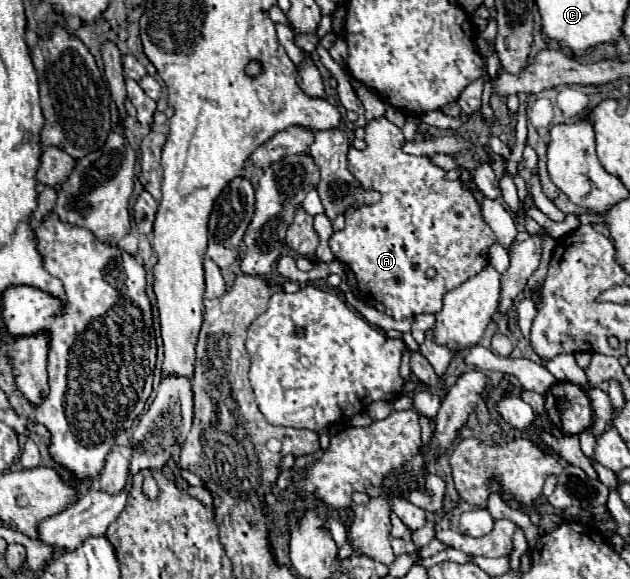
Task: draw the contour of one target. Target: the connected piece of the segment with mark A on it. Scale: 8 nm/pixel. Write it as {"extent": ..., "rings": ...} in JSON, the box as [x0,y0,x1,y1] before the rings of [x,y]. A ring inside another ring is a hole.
{"extent":[330,117,498,321],"rings":[[[386,117],[374,119],[366,125],[364,141],[364,151],[348,153],[348,171],[364,187],[380,191],[382,199],[364,209],[350,209],[344,231],[330,237],[330,249],[354,271],[366,305],[396,321],[416,313],[438,313],[444,293],[488,265],[488,249],[498,239],[460,181],[448,181],[446,171],[432,165],[428,157],[402,151],[406,139],[400,127]],[[428,267],[436,269],[434,279],[426,277]]]}

